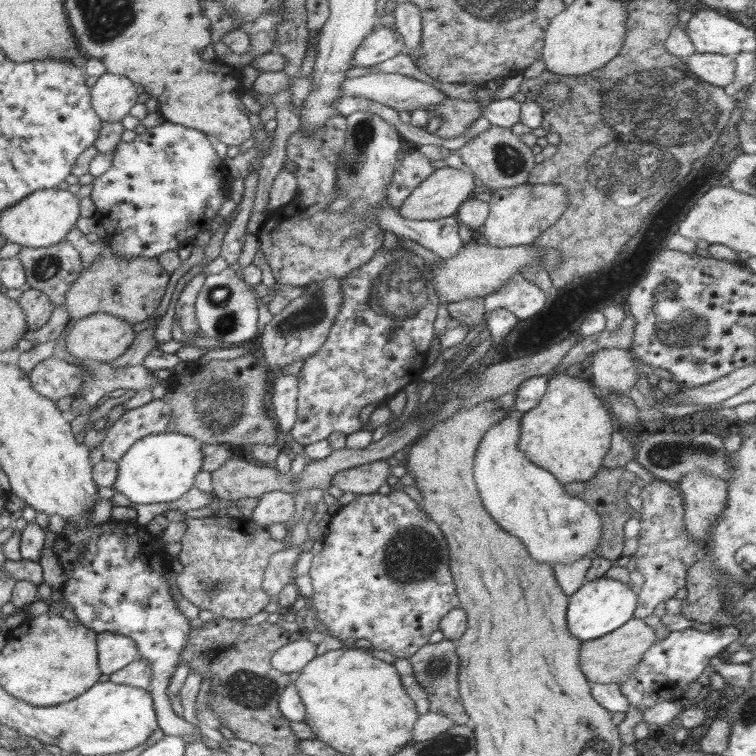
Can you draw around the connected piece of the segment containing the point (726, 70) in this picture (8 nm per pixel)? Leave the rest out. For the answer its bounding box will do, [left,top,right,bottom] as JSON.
[685,52,736,87]

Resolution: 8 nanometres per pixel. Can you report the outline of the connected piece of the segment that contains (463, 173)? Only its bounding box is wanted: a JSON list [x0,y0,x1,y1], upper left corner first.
[398,167,475,222]

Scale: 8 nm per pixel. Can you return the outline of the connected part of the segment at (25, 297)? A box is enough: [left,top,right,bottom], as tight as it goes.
[17,287,56,330]

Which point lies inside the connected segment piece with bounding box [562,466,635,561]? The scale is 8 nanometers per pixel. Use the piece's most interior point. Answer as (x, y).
(606, 492)

